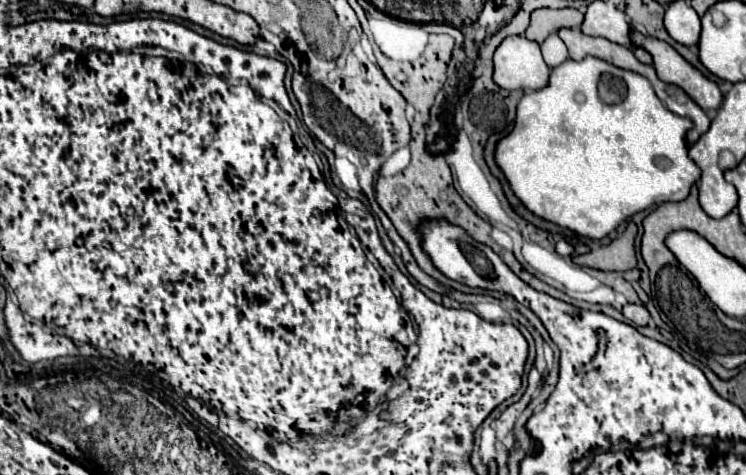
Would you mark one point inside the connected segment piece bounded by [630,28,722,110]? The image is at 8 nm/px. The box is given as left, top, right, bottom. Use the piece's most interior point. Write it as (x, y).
(670, 66)

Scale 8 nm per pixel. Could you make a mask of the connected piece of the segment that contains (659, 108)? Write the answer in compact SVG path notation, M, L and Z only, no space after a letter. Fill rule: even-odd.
M586 56L582 60L566 60L562 62L560 66L552 68L550 70L550 80L544 88L540 90L534 90L534 92L526 92L520 102L518 102L518 108L516 108L516 124L512 128L512 132L508 136L504 136L502 140L496 142L496 150L494 150L494 160L498 164L498 168L504 172L512 192L520 198L520 202L536 216L552 222L552 224L558 224L562 228L568 228L584 238L592 238L592 240L600 240L604 236L608 236L622 220L630 218L632 214L636 212L642 212L654 204L662 204L662 202L680 202L688 196L692 184L700 178L700 170L698 166L688 158L688 146L686 146L686 132L690 130L692 122L688 118L682 118L674 112L670 112L662 102L660 98L656 96L652 84L636 74L636 72L630 72L630 70L622 70L622 68L616 68L596 56ZM604 76L610 76L612 78L612 84L616 84L616 80L620 80L620 84L628 84L628 94L624 90L620 90L620 102L614 102L614 104L606 104L602 98L600 98L600 92L598 92L598 84L600 84L600 78ZM578 96L584 96L584 100L580 102Z

